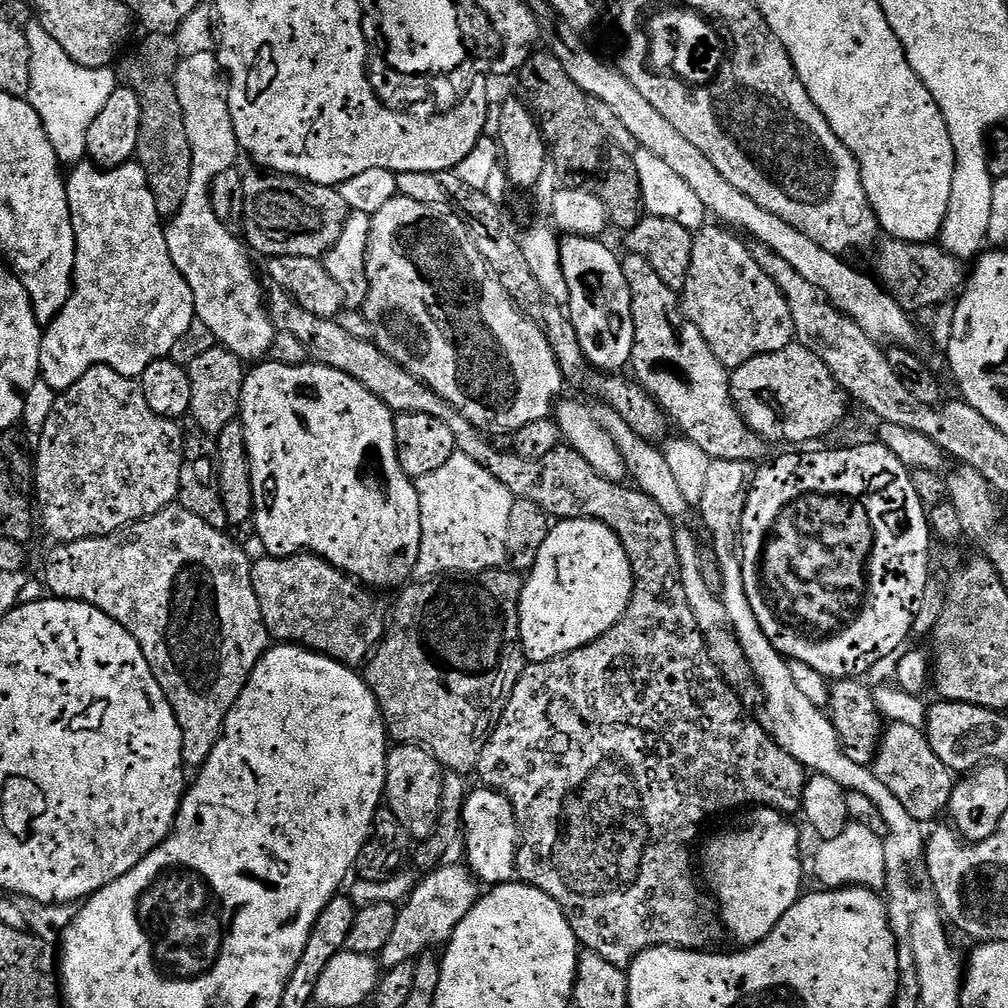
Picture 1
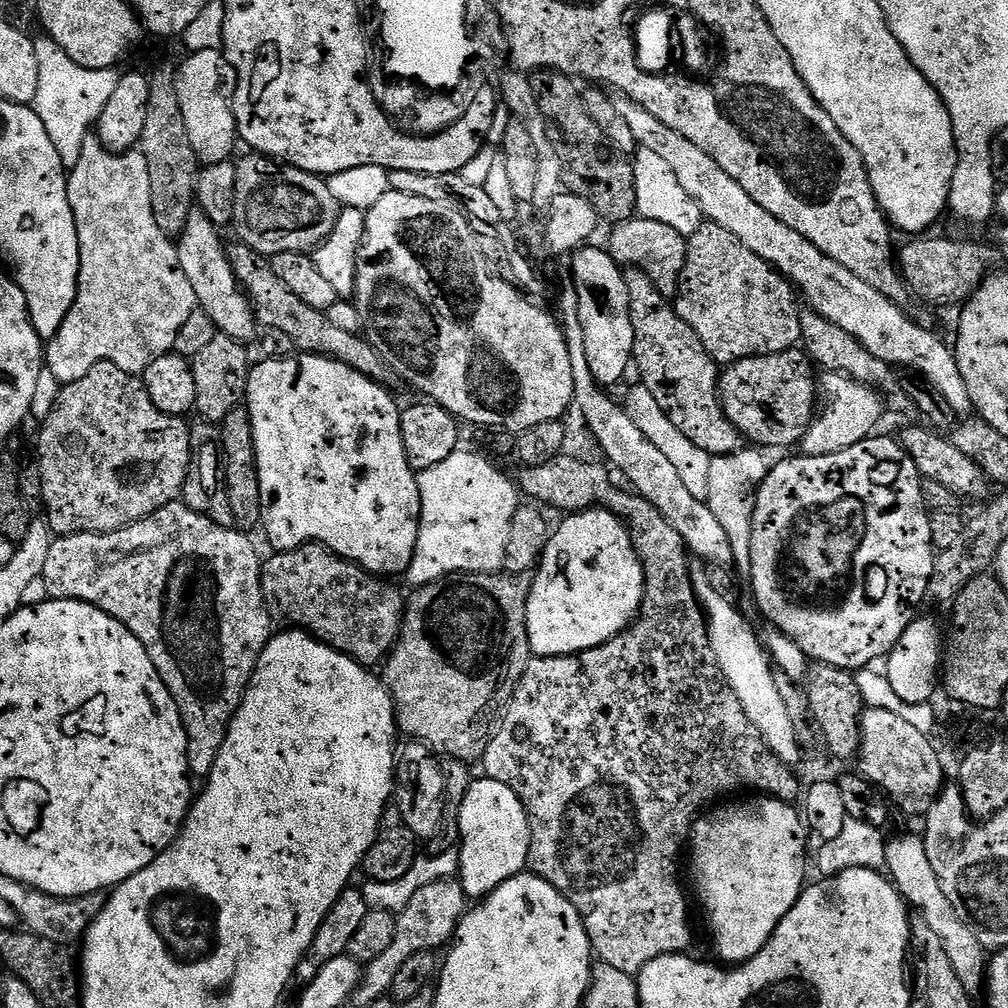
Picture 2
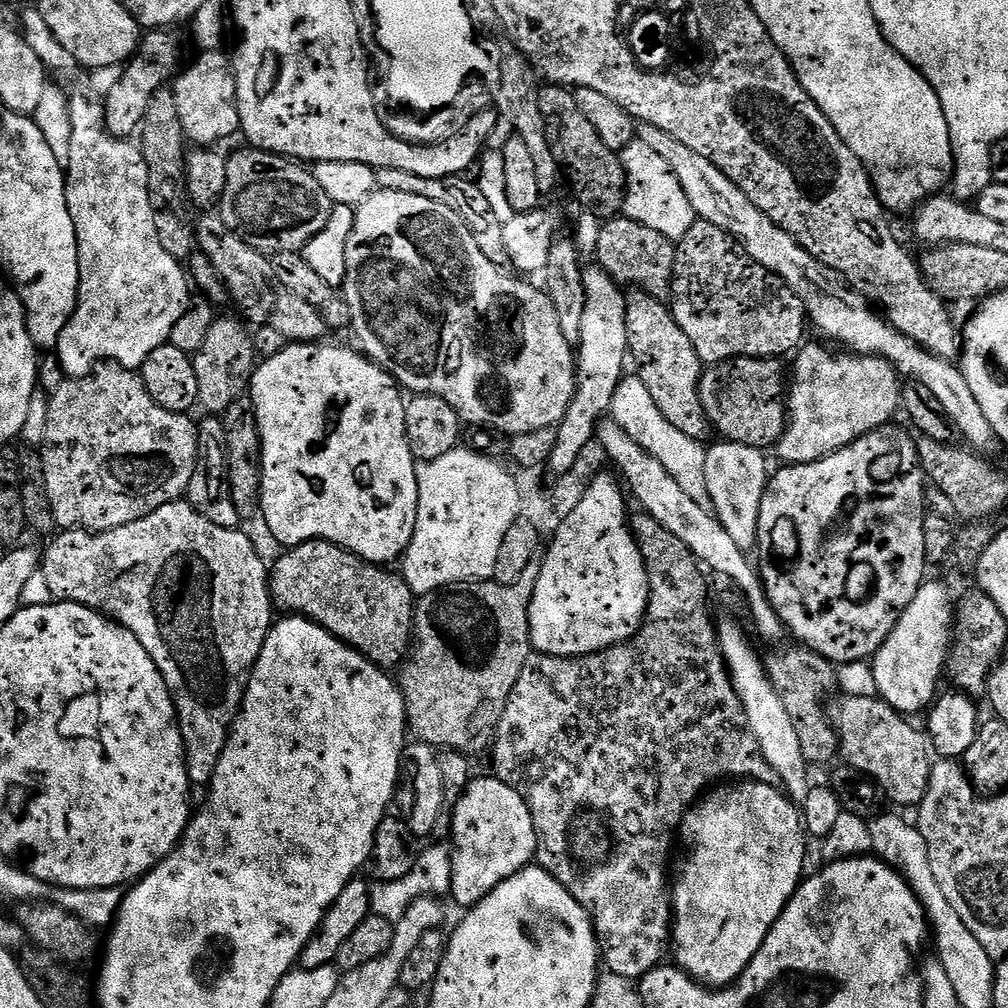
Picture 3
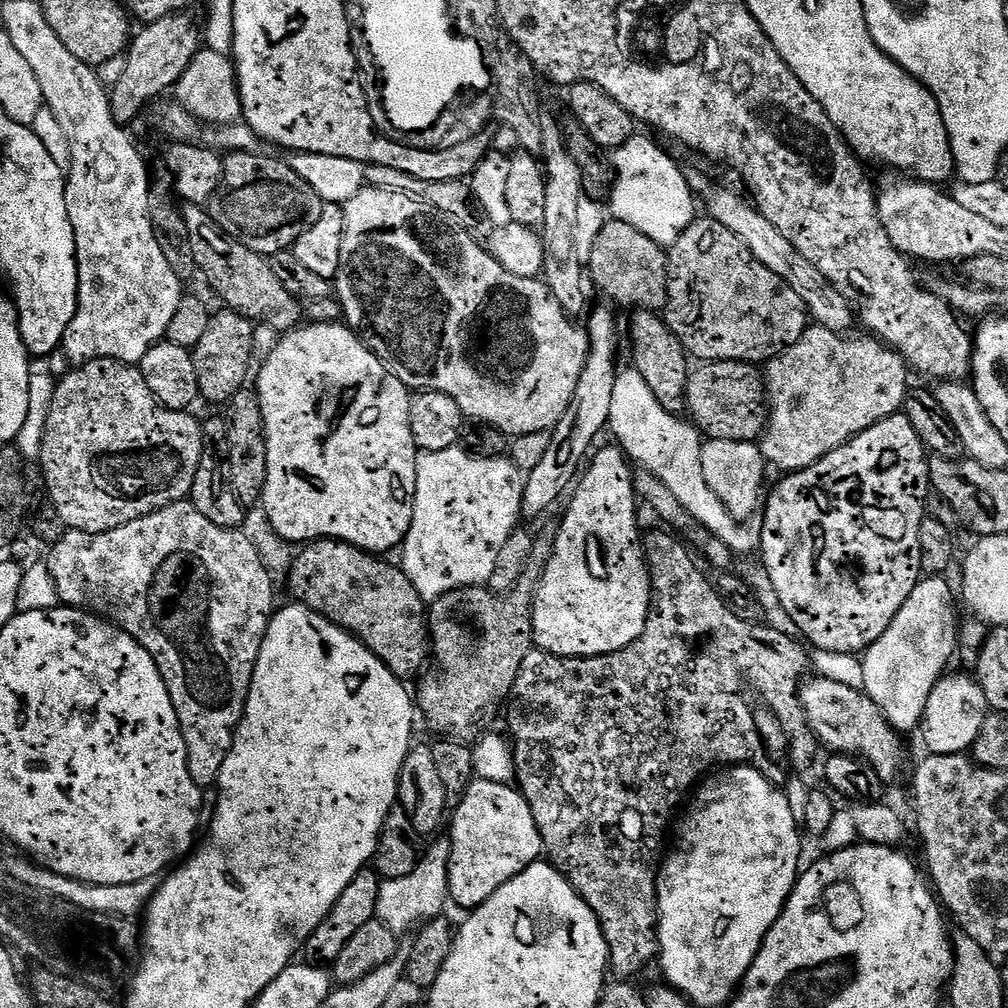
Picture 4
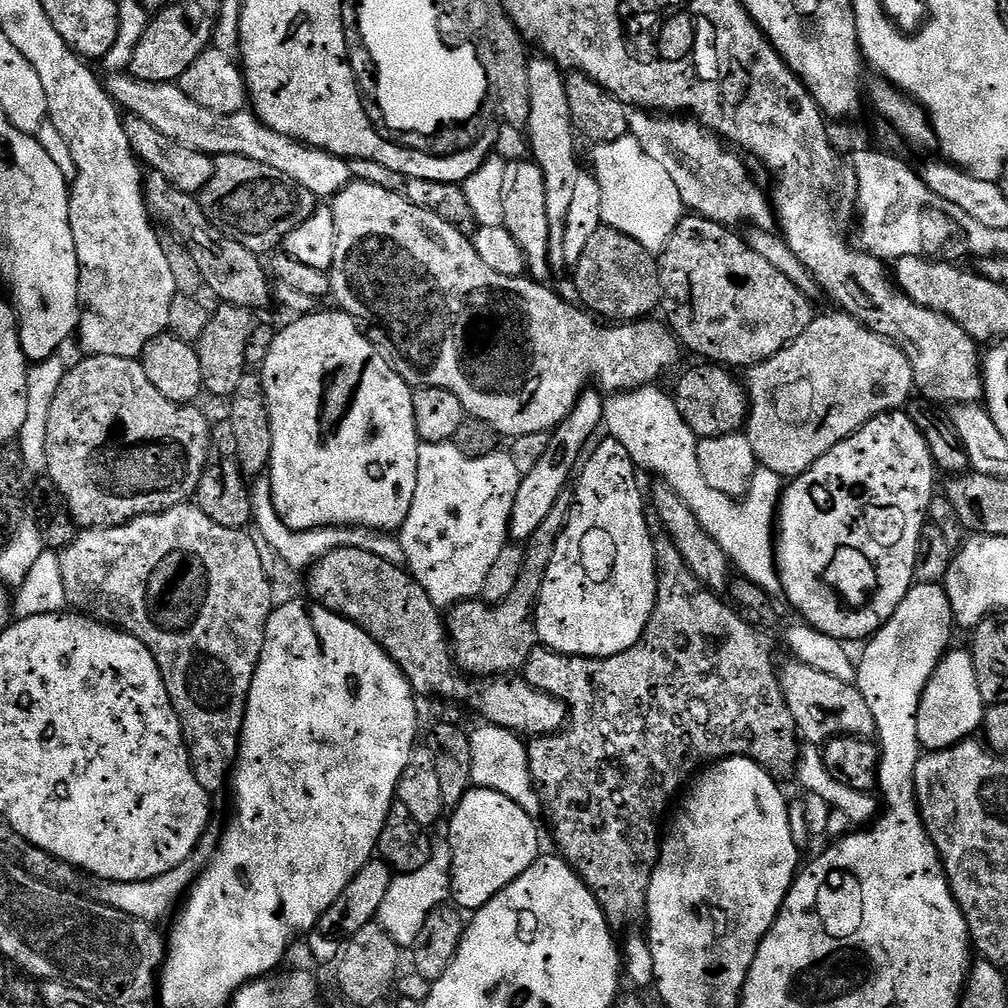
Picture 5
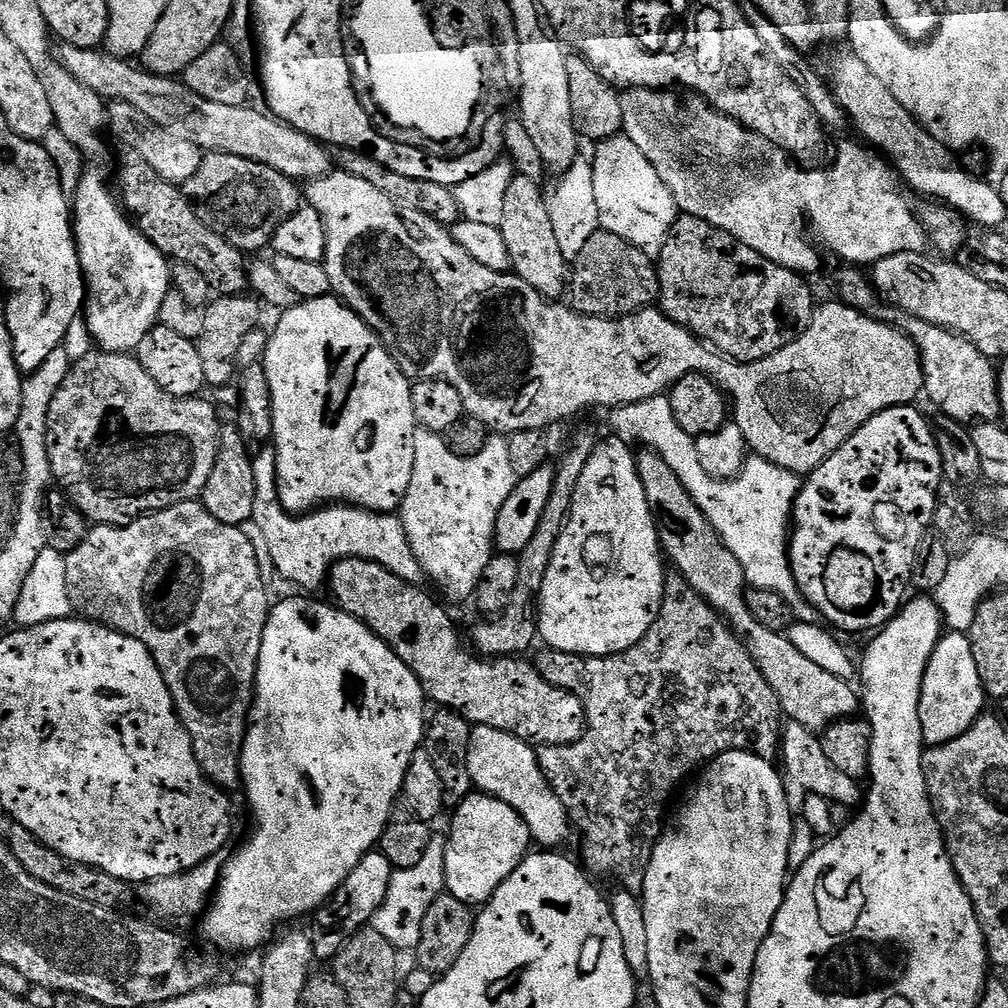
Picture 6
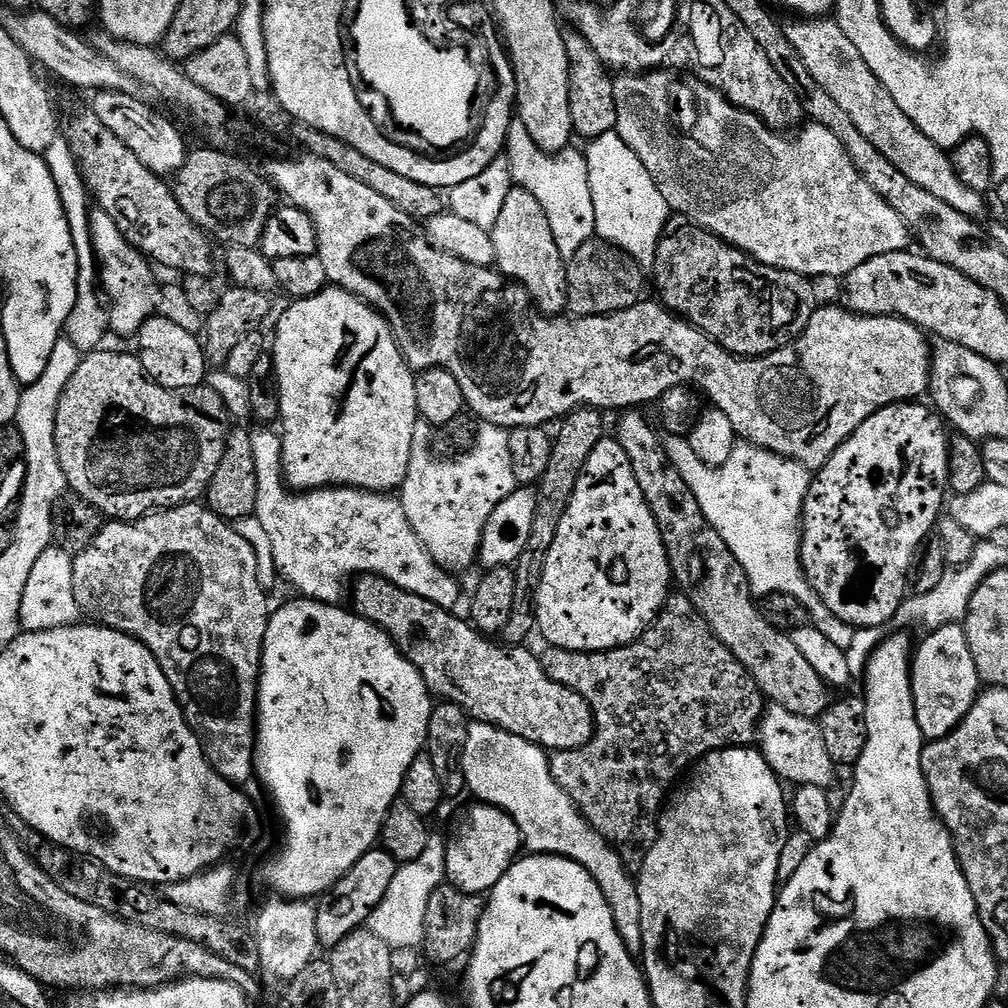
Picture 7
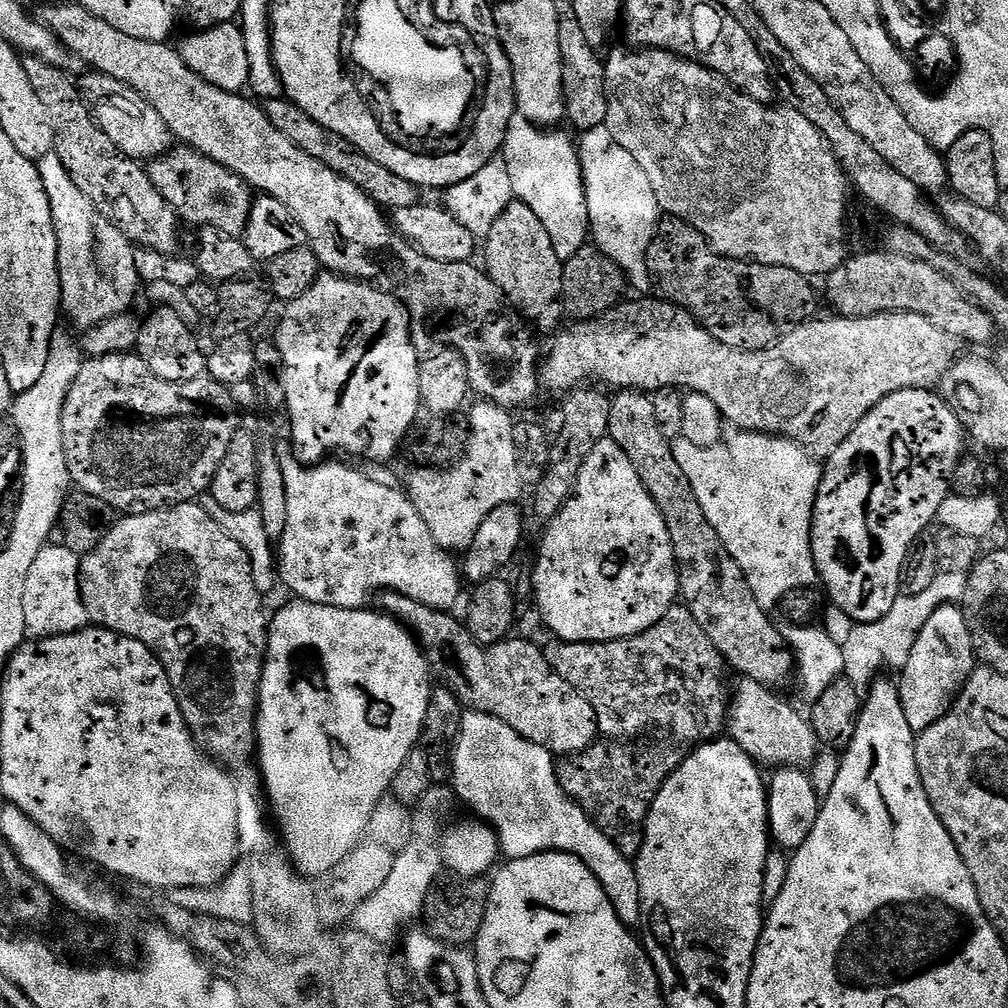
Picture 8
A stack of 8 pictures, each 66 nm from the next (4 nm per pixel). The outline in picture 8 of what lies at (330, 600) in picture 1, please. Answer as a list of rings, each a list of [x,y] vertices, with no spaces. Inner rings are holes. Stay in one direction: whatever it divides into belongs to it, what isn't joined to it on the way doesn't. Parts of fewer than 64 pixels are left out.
[[[385,591],[382,599],[384,599],[383,611],[399,620],[424,649],[431,675],[437,681],[440,679],[439,683],[452,691],[467,711],[490,714],[506,722],[510,730],[534,742],[534,746],[542,746],[556,758],[577,755],[596,743],[600,723],[596,720],[594,706],[590,706],[590,702],[586,702],[586,698],[582,698],[582,694],[578,694],[578,690],[574,690],[570,682],[562,678],[562,674],[552,669],[550,662],[546,662],[543,647],[539,643],[536,645],[528,640],[509,638],[499,640],[496,644],[480,644],[461,621],[459,624],[455,620],[452,612],[439,612],[414,598],[406,598],[406,594],[397,592]]]

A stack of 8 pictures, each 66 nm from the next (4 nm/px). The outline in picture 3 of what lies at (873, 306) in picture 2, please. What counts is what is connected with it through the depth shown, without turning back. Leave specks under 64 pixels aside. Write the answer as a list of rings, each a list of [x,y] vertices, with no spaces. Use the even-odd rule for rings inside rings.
[[[640,124],[637,127],[637,139],[645,142],[654,154],[661,155],[674,170],[682,188],[686,190],[686,198],[689,199],[691,208],[699,219],[718,226],[720,230],[725,230],[739,240],[759,265],[771,273],[778,274],[790,290],[802,299],[805,315],[811,325],[813,323],[830,339],[840,343],[837,345],[853,353],[882,358],[887,364],[891,364],[905,381],[922,382],[922,386],[929,388],[937,396],[938,402],[942,402],[946,414],[950,414],[952,427],[961,437],[965,436],[969,440],[967,443],[973,449],[984,450],[980,448],[988,448],[994,444],[996,432],[990,422],[986,422],[982,406],[978,406],[978,398],[974,398],[963,372],[953,361],[927,352],[922,346],[918,346],[918,342],[906,338],[897,328],[893,328],[863,294],[854,291],[832,267],[818,262],[796,239],[771,222],[736,183],[731,182],[718,166],[707,161],[702,154],[687,149],[672,135],[649,124]]]

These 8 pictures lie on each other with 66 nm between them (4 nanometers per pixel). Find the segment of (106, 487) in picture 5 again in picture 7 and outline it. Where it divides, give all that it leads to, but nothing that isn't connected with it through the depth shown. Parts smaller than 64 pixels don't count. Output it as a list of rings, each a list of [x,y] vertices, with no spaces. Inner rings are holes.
[[[97,350],[89,352],[81,359],[78,370],[74,370],[74,378],[66,382],[66,390],[62,390],[62,398],[58,402],[58,414],[54,426],[54,438],[57,440],[58,462],[68,479],[67,487],[75,495],[80,496],[90,506],[94,506],[105,517],[116,522],[131,522],[140,520],[157,510],[177,508],[180,504],[190,504],[199,501],[205,495],[214,478],[214,470],[218,470],[218,462],[222,462],[222,454],[226,450],[229,429],[224,428],[228,420],[228,408],[224,400],[209,386],[187,388],[186,390],[166,390],[154,383],[144,373],[144,367],[139,355],[128,352],[104,352]]]

